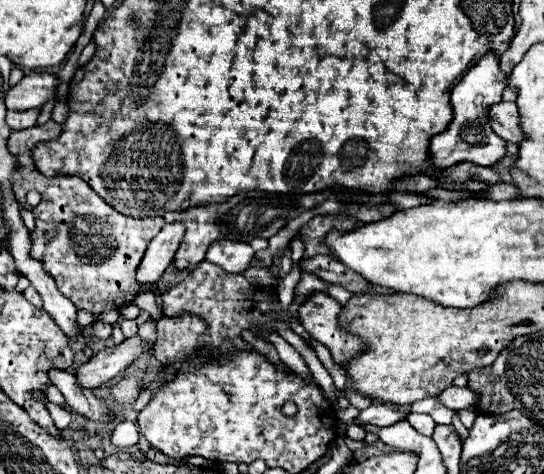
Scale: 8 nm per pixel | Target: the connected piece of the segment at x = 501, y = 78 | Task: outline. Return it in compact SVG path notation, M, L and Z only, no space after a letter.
M487 52L475 66L467 70L461 82L451 90L453 120L445 132L435 134L429 144L429 160L433 168L449 168L457 162L475 162L481 166L493 166L505 154L505 142L491 130L485 120L485 108L501 102L501 92L506 88L505 73L499 66L497 52Z

